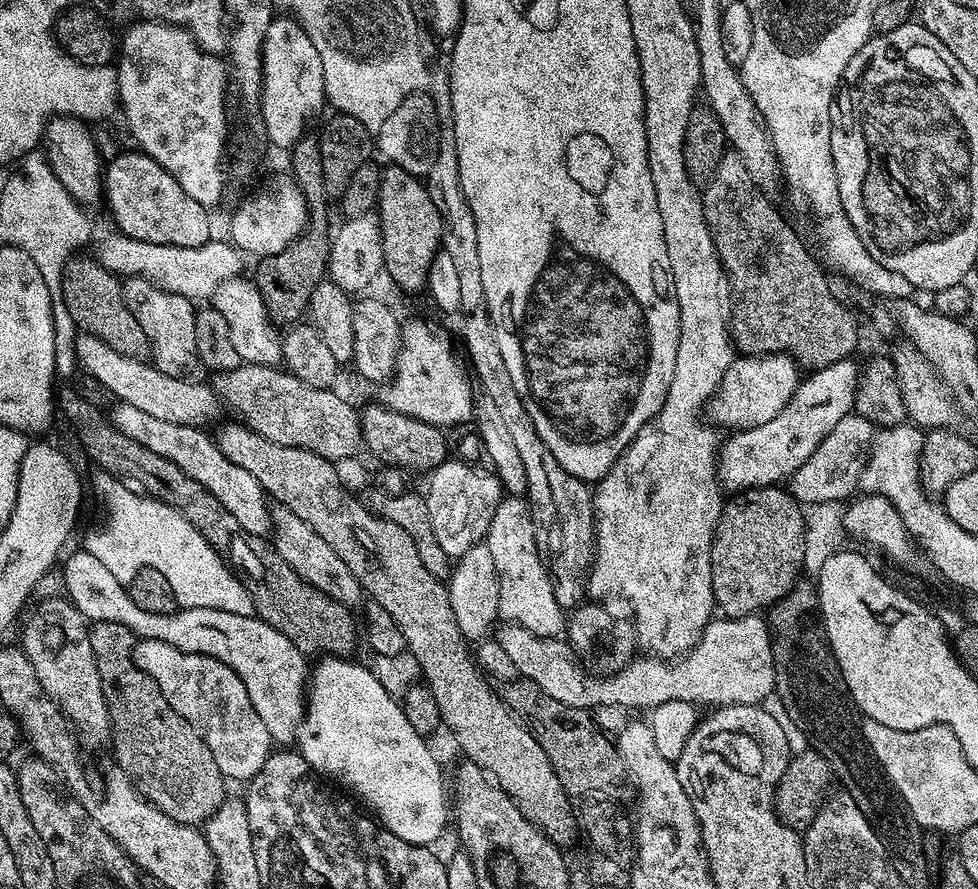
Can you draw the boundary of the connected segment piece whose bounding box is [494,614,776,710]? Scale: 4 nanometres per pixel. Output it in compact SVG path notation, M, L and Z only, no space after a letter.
M753 614L751 616L738 616L735 618L713 618L709 620L707 626L704 628L704 633L701 634L699 642L692 647L688 652L683 653L679 658L657 658L652 654L644 654L641 660L632 658L627 661L617 672L611 674L593 674L587 672L578 659L577 653L572 651L572 645L568 643L567 639L557 638L555 636L539 636L538 634L530 634L530 630L526 630L520 624L514 624L511 622L505 623L504 629L500 633L495 633L495 640L500 643L502 650L506 650L506 654L509 655L517 673L523 679L534 682L542 690L546 690L546 694L550 694L550 698L558 698L558 702L562 702L566 706L574 706L575 708L586 708L589 710L597 710L596 708L645 708L645 710L651 710L658 706L661 706L664 702L670 702L671 699L680 699L682 703L692 703L694 705L712 704L708 706L723 706L725 704L760 704L765 700L767 696L773 695L776 690L776 671L774 670L774 654L772 653L772 646L770 643L770 624L767 619L763 620L763 615Z

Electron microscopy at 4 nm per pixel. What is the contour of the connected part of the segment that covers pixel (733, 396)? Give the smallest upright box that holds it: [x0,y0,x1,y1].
[706,355,802,430]

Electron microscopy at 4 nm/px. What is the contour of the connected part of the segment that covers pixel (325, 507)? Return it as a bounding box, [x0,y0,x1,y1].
[215,422,578,846]

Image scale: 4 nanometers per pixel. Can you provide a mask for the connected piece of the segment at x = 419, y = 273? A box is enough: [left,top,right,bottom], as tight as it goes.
[378,164,443,292]

